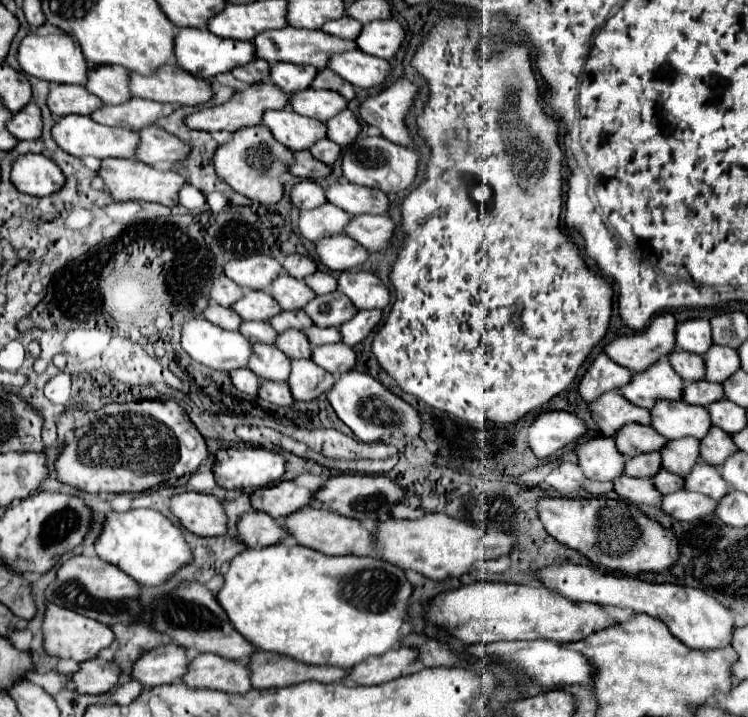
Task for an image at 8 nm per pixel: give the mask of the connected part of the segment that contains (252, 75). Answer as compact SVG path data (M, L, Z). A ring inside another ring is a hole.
M253 58L249 64L233 68L233 76L243 84L255 84L269 76L269 64L261 58Z

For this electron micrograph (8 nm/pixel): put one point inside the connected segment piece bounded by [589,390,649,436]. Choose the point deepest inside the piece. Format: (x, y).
(610, 412)

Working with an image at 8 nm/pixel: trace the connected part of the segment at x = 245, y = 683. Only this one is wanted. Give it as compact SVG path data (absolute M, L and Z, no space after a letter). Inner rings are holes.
M217 654L195 656L183 682L191 688L213 688L231 694L245 694L253 688L249 666L225 660Z

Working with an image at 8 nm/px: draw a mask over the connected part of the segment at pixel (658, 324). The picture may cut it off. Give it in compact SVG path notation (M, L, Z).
M659 314L649 322L649 328L611 340L605 354L631 372L643 372L675 348L675 324L673 314Z

